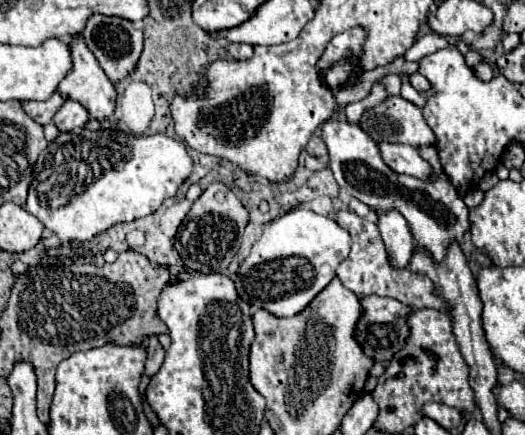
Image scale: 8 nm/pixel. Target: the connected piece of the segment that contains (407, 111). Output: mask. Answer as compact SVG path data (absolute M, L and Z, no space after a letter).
M389 97L381 105L367 109L359 127L375 141L407 143L413 147L435 145L435 133L425 123L421 109L403 97Z

